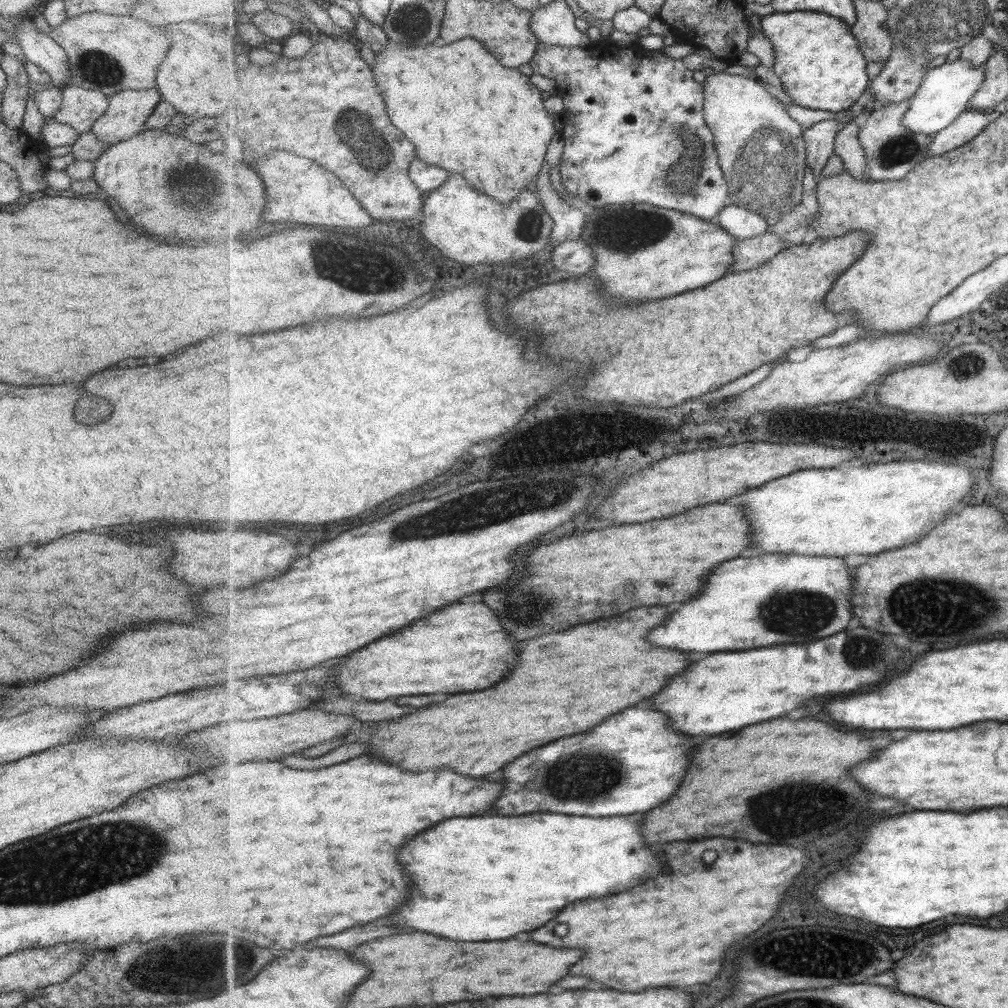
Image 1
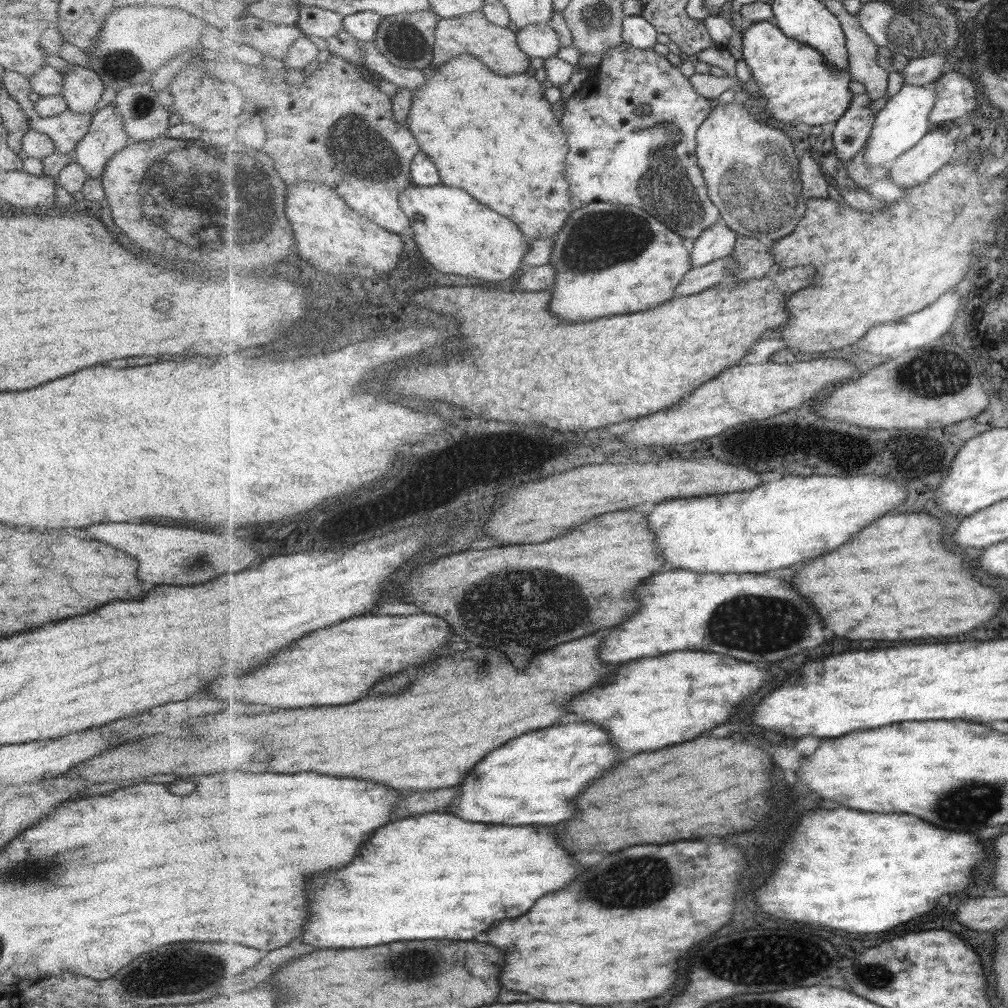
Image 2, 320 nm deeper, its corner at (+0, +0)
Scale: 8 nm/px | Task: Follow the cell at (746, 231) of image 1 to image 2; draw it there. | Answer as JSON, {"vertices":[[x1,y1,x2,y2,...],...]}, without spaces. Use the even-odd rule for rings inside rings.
{"vertices":[[721,220,693,243,692,268,731,256,735,251,738,235]]}

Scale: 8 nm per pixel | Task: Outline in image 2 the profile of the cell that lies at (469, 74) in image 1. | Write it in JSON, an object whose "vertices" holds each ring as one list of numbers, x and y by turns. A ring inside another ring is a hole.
{"vertices":[[463,54,450,59,447,64,437,70,434,68,428,70,428,83,414,93,413,107,411,107,411,113,409,113,409,119,407,119,408,127,412,130,412,134,417,138,417,141,419,141,421,151,427,153,437,165,443,184,463,188,471,196,476,197,481,204,485,204,485,206,493,208,495,212,501,212,503,216,509,217,517,224,529,241,555,237,559,230,565,226,565,223,568,222,575,209,571,204,574,194,567,176,565,176,566,159,569,151,567,134,563,132,564,128,561,127,561,119,557,120,557,116,555,116,554,109,556,106,553,106,547,99,546,85,546,82,535,80,533,76,529,76,527,73,501,76,493,72,476,56]]}

